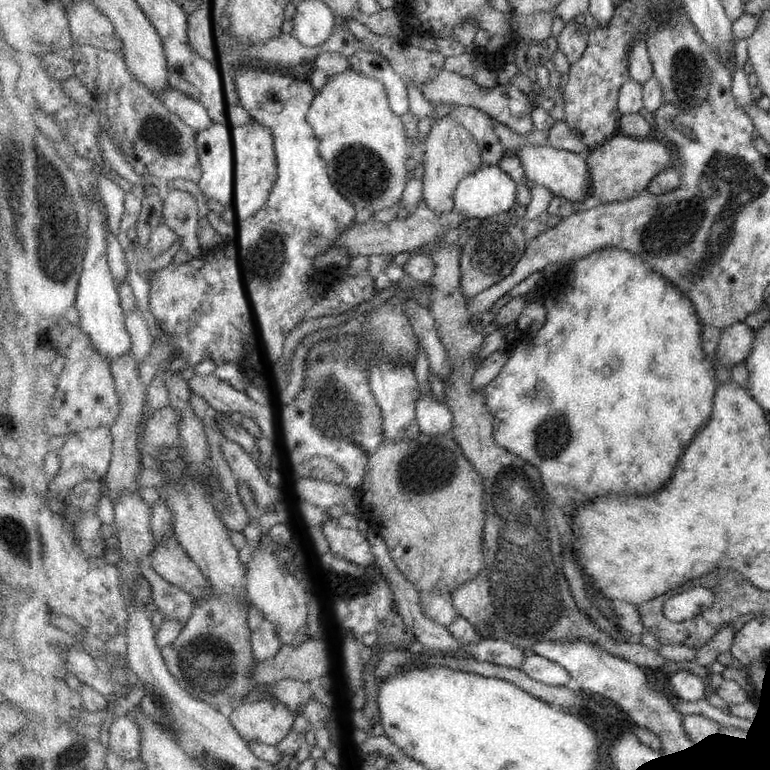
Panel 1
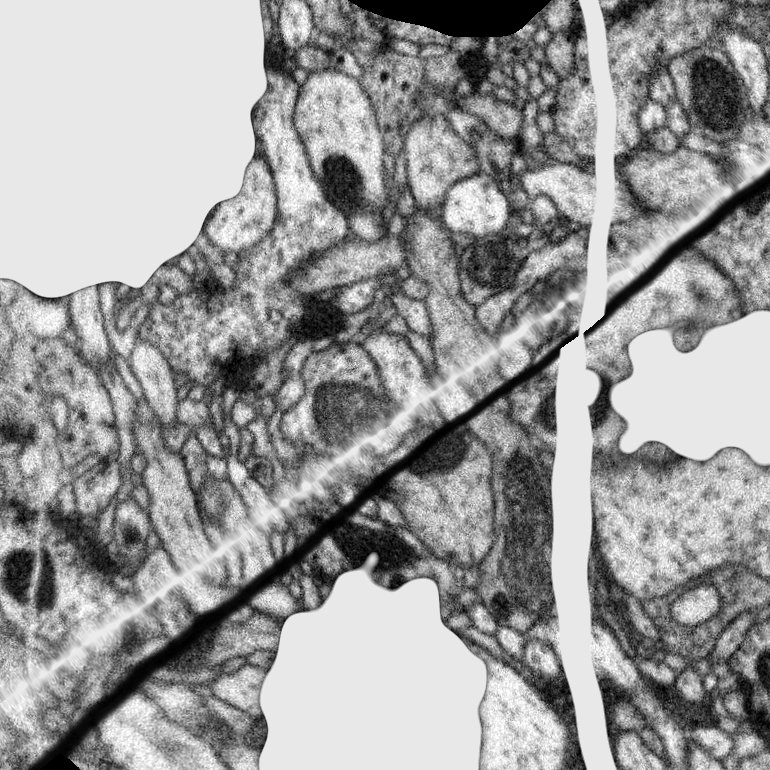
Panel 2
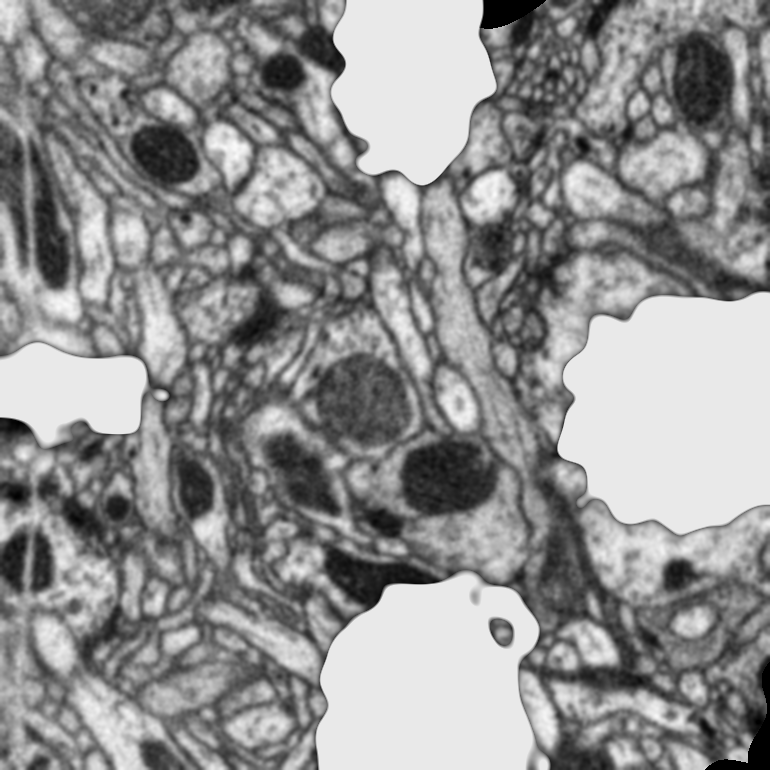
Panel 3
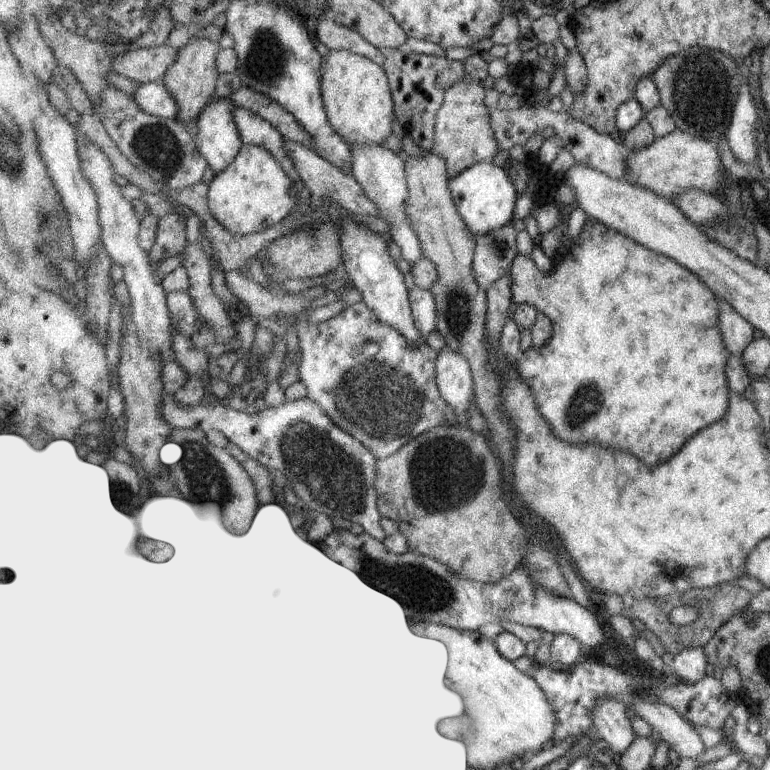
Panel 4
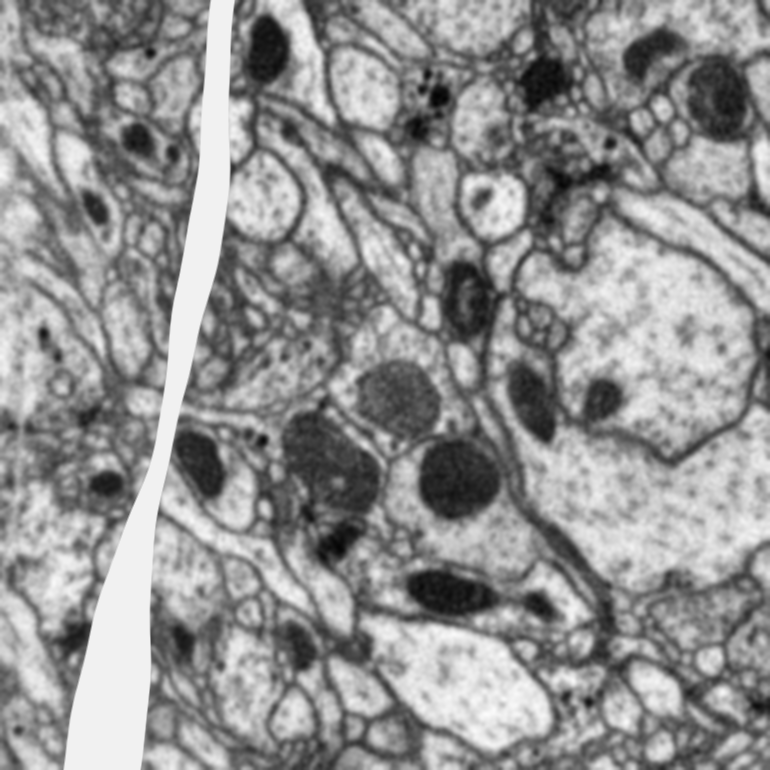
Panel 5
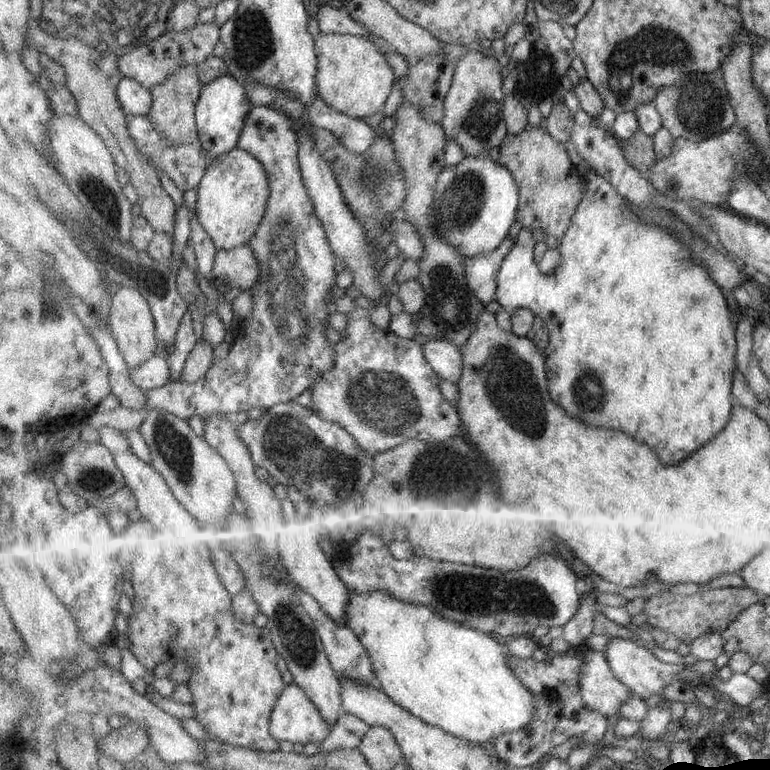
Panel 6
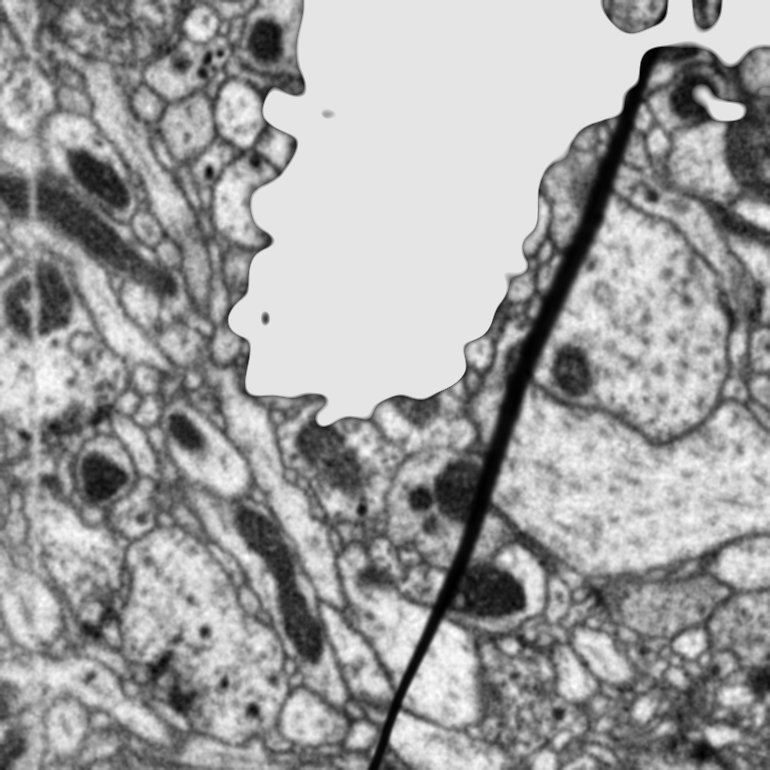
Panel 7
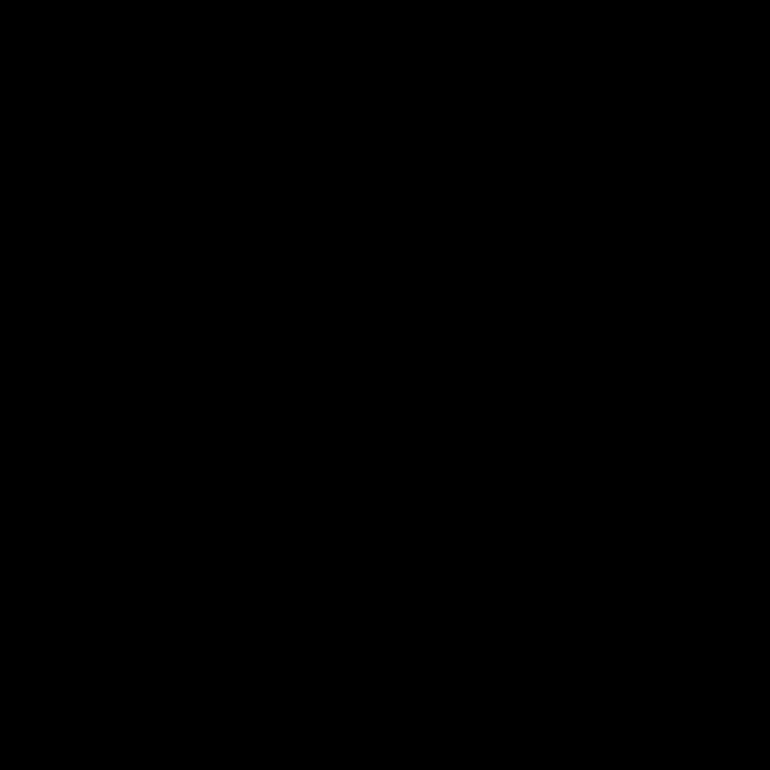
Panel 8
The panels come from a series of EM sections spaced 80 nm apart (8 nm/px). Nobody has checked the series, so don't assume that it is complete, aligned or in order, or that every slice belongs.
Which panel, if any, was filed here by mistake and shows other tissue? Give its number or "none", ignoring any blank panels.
none

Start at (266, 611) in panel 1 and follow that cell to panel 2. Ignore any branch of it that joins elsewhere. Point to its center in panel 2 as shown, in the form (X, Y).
(221, 500)

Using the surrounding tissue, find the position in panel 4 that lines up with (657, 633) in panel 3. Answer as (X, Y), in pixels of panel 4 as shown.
(652, 623)

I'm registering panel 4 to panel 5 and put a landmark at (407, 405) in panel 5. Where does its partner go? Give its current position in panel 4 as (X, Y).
(396, 404)

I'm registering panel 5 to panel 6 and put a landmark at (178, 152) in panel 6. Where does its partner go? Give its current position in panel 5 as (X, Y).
(171, 151)

